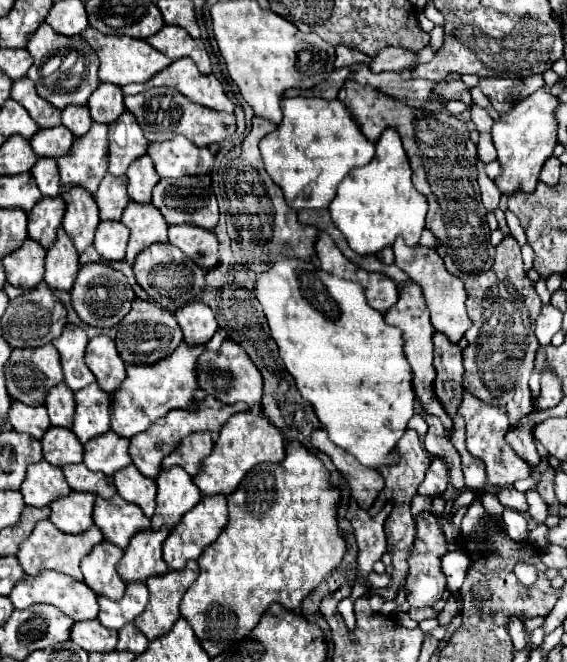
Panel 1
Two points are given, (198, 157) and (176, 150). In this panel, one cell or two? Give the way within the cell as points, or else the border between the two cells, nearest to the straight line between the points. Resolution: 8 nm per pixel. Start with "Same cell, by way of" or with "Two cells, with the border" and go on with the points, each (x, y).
Same cell, by way of (188, 150)

